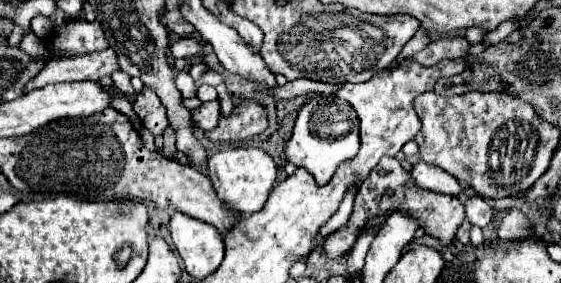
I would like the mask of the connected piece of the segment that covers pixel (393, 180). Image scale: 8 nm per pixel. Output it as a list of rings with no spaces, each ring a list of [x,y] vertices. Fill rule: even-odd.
[[[383,158],[373,170],[371,176],[361,184],[357,196],[355,196],[355,204],[353,204],[353,212],[347,220],[345,226],[341,226],[339,230],[335,230],[333,234],[329,234],[323,244],[321,244],[321,252],[323,256],[327,256],[329,260],[335,260],[343,254],[347,254],[353,244],[357,242],[359,234],[369,230],[373,224],[373,218],[381,218],[383,222],[393,214],[393,212],[405,212],[407,216],[415,218],[419,228],[425,230],[427,236],[437,238],[441,244],[451,244],[451,240],[455,238],[455,232],[459,230],[459,226],[465,220],[465,208],[461,204],[459,198],[455,196],[447,196],[447,194],[435,194],[431,190],[419,188],[411,174],[405,172],[399,162],[395,158]]]

